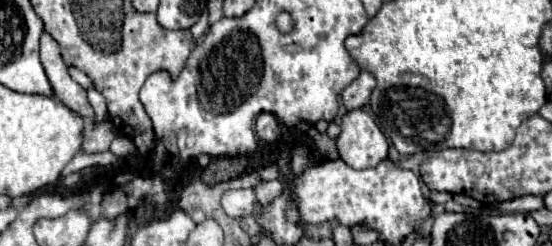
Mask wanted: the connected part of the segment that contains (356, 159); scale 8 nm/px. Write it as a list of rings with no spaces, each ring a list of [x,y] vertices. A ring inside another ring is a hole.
[[[365,109],[347,111],[341,119],[341,135],[337,137],[339,157],[353,169],[375,167],[387,157],[389,143],[373,117]]]

